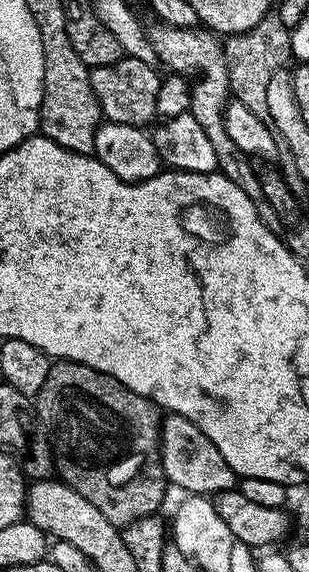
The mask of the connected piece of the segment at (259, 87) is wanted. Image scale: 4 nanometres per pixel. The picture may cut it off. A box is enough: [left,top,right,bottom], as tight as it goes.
[223,19,292,122]

